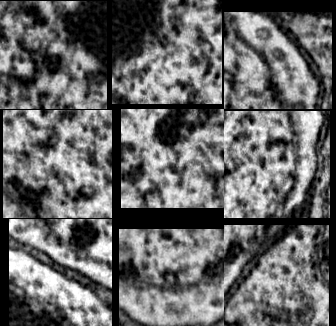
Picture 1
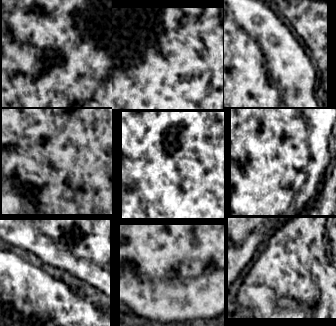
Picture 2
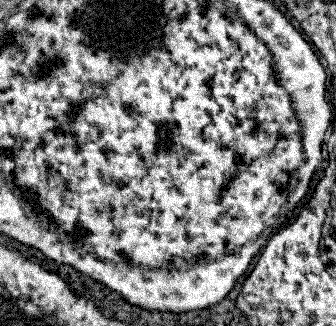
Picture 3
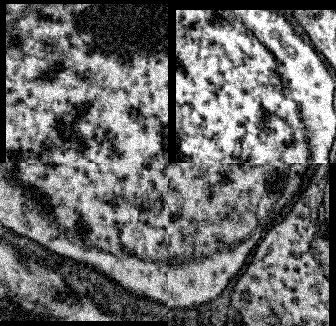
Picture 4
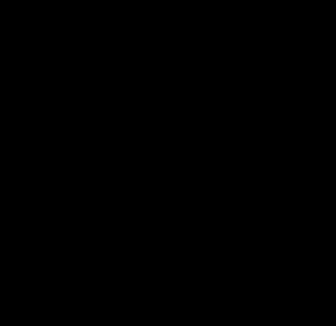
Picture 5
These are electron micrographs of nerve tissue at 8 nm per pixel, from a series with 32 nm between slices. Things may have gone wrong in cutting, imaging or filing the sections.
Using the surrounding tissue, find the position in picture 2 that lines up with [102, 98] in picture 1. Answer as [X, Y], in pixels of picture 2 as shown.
[110, 95]

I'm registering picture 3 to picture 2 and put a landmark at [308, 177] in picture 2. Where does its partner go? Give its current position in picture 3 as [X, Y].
[302, 180]

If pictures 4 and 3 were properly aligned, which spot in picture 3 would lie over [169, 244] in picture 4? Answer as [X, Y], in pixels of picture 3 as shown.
[176, 245]

